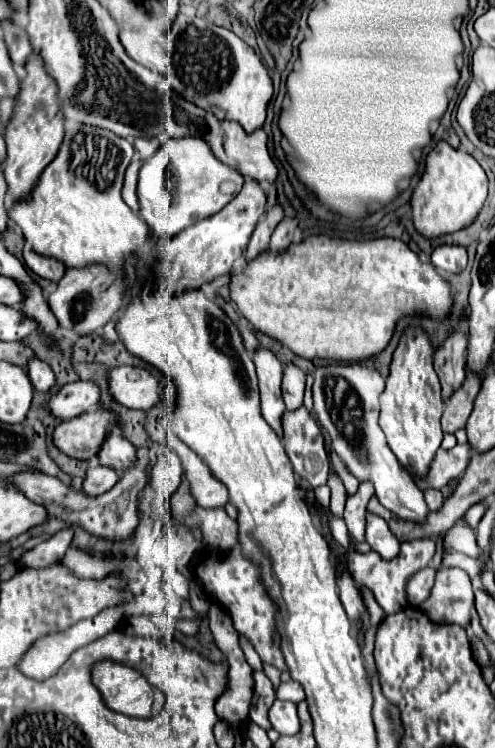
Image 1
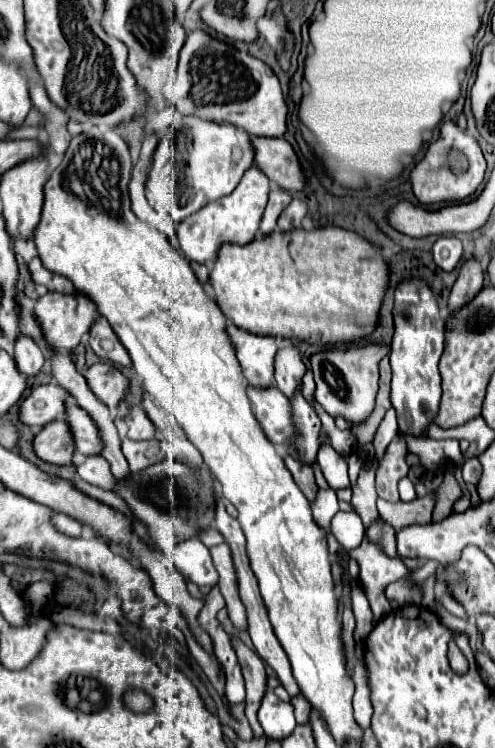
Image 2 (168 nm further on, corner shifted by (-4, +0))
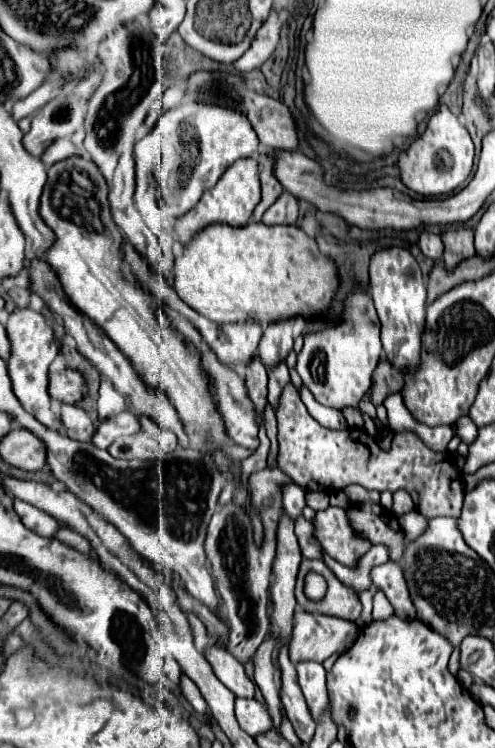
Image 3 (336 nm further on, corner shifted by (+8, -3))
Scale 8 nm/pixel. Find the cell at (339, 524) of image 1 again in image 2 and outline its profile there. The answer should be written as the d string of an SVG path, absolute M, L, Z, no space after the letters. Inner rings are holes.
M320 490L320 494L316 496L316 502L312 504L312 514L318 526L326 528L330 526L330 520L340 512L338 508L338 500L334 490Z

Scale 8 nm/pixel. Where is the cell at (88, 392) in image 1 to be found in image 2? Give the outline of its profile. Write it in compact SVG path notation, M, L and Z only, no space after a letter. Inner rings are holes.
M50 382L46 386L38 386L22 404L20 420L28 426L42 428L56 418L66 416L66 404L72 402L72 396L62 386Z

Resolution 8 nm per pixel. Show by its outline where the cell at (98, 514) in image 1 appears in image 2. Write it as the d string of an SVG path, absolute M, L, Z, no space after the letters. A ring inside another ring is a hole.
M124 438L122 440L122 452L124 452L132 472L140 472L140 470L160 462L160 444L156 440L134 442L130 438Z

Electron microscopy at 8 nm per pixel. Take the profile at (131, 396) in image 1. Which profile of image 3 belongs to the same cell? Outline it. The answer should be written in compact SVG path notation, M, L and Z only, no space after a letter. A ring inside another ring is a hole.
M64 369L60 373L50 373L48 379L48 393L52 399L60 403L76 403L82 397L84 377L78 371Z

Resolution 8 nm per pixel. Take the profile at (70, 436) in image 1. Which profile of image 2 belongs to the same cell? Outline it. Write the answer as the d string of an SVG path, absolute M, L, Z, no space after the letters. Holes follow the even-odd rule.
M58 418L46 424L44 430L34 438L34 450L42 460L50 464L72 464L72 454L76 448L68 422L64 418Z

